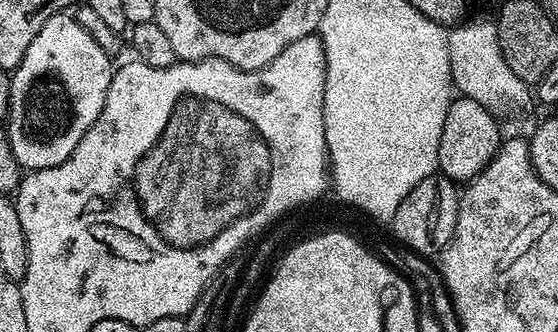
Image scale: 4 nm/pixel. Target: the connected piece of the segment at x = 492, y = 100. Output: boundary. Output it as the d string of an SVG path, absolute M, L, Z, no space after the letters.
M490 16L471 19L456 24L449 31L448 60L451 62L454 88L464 98L479 102L503 121L507 115L519 114L526 107L529 95L531 99L531 93L528 84L511 72L511 67L503 58L496 22Z

